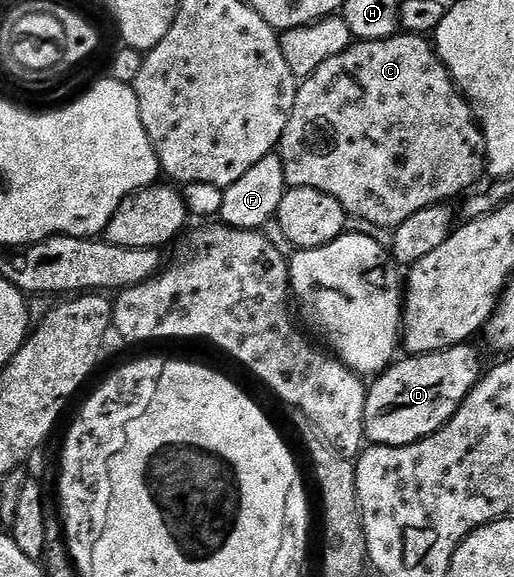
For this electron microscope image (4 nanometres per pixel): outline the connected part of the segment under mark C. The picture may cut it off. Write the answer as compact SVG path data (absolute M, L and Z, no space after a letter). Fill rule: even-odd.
M405 31L383 41L355 40L340 55L332 55L332 59L320 63L320 67L316 67L316 71L312 71L312 75L299 84L292 115L288 115L288 127L284 127L282 142L276 152L284 163L284 179L289 188L316 187L316 191L324 191L324 195L332 195L332 199L341 203L347 215L368 219L371 223L391 230L394 226L404 223L404 219L416 215L416 211L453 202L453 197L461 198L467 191L473 190L475 188L473 185L486 173L484 135L469 103L466 102L466 96L458 90L458 85L450 77L442 60L438 58L438 52L434 50L433 44L425 36Z

